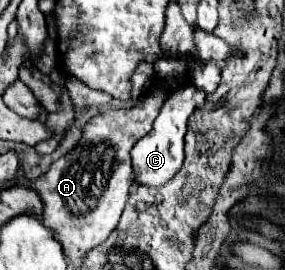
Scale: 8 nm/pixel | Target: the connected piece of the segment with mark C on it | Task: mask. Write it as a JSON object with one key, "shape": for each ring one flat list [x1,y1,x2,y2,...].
{"shape":[[186,83,186,85,180,85,178,89,174,89,170,93,168,101,164,101,160,115,154,121,152,133,142,137,132,147,130,157,134,163,134,183,146,185,146,187,158,187,158,185,164,185,166,181,170,181,178,173,178,169,184,163,184,135,188,129,188,119,196,111,194,93,196,93,196,87,192,83]]}

